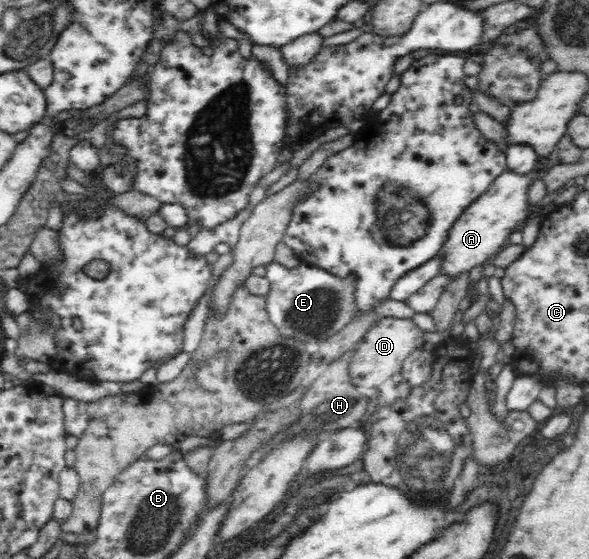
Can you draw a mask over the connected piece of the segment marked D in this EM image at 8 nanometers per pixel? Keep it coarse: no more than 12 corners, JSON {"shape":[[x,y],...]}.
{"shape":[[383,317],[348,360],[350,383],[400,374],[425,346],[412,319]]}

